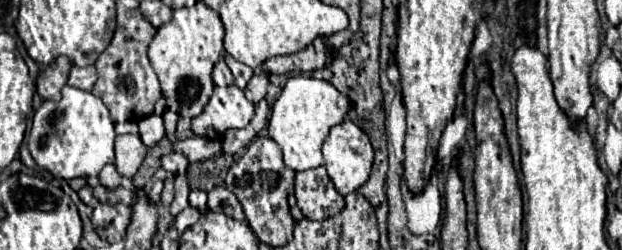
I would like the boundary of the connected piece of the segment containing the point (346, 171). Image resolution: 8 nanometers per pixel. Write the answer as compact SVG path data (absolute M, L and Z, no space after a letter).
M344 120L342 124L338 124L330 130L328 138L324 140L322 154L324 154L324 162L326 162L324 166L328 170L328 176L342 196L348 196L350 192L356 192L362 184L366 184L366 180L372 172L374 150L372 150L370 138L352 120Z

